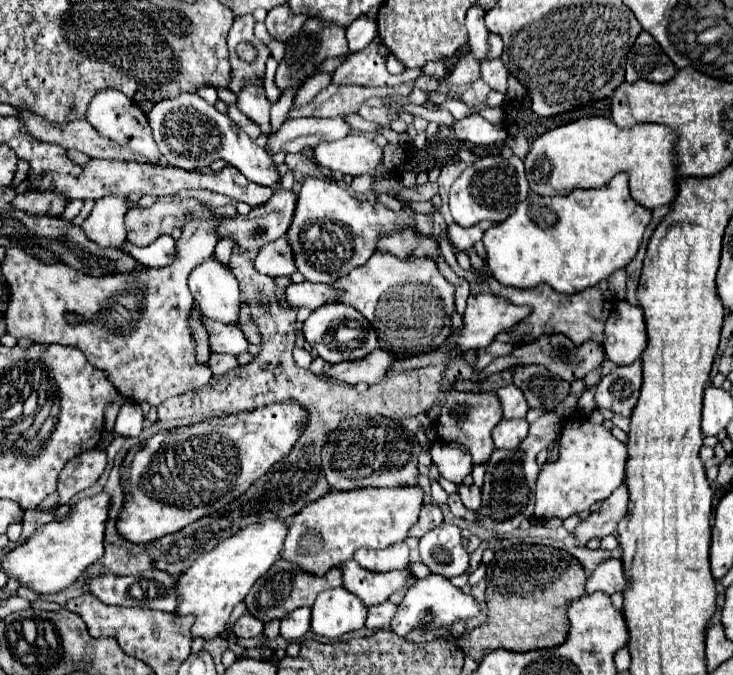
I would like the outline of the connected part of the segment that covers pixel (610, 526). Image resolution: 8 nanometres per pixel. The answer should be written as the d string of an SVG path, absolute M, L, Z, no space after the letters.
M626 482L606 498L598 512L592 512L584 522L580 522L574 530L578 546L586 546L590 538L604 538L608 534L616 534L616 526L628 508L628 486Z

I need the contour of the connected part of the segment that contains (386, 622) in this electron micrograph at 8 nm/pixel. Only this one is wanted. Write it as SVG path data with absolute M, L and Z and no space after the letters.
M392 602L376 604L376 606L368 608L368 620L366 620L366 626L368 626L368 628L376 628L376 630L390 628L390 622L392 622L394 616L396 616L396 606L394 606Z

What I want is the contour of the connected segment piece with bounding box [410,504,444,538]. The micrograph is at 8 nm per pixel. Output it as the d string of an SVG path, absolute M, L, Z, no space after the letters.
M424 504L422 512L420 512L420 520L416 526L412 526L410 534L414 538L422 538L426 532L434 530L436 526L440 526L444 520L442 520L442 510L436 506L436 504Z

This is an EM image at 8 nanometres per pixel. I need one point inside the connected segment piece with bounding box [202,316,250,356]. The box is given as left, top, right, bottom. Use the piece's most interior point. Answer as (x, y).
(223, 338)

